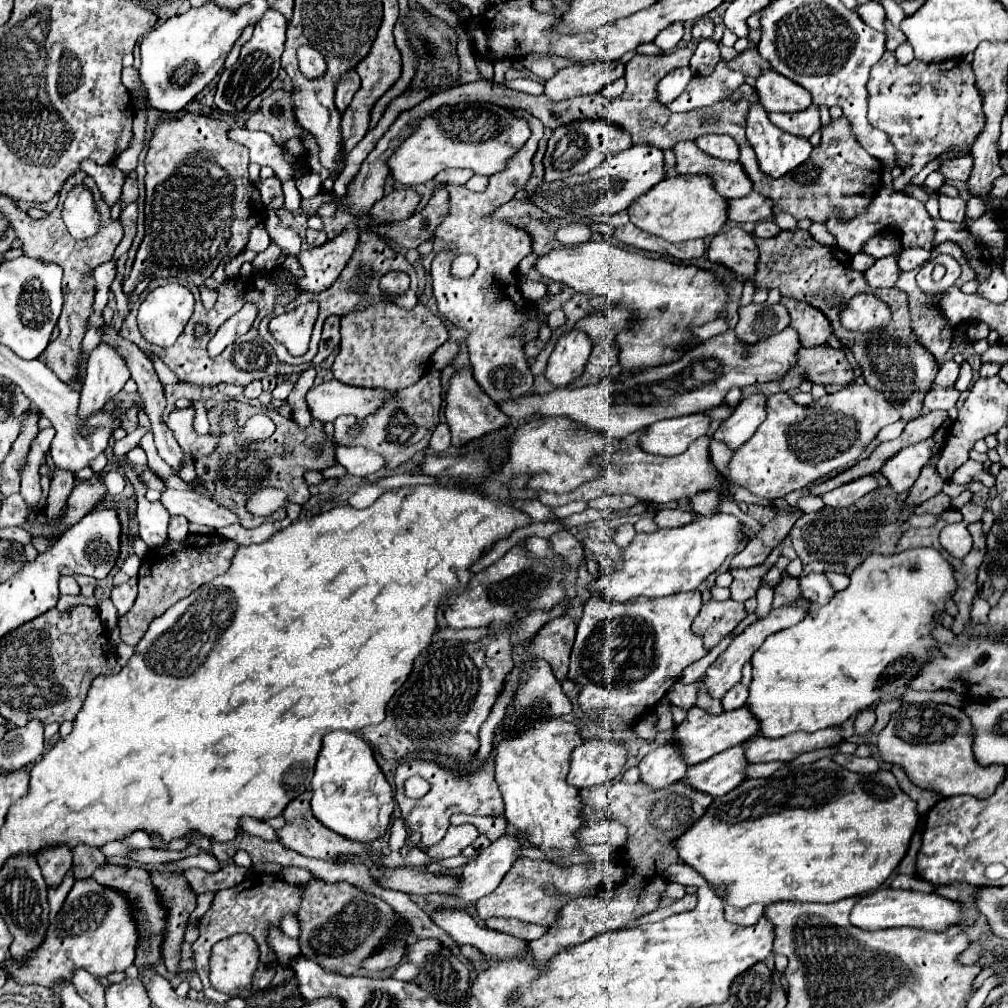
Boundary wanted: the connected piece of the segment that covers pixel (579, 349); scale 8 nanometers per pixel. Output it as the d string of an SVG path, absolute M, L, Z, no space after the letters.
M570 331L554 347L548 359L546 379L554 387L568 387L578 377L582 377L590 351L592 351L590 337L584 331Z

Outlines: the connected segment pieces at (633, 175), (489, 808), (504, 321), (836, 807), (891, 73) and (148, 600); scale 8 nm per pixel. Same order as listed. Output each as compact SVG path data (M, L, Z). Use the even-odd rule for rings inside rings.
M636 143L624 153L610 157L606 163L602 163L600 167L584 175L572 175L562 181L542 183L536 189L536 193L528 197L528 201L548 211L552 217L564 217L568 221L576 221L578 217L612 215L612 213L624 211L636 197L650 191L650 187L654 187L662 179L664 179L662 149L656 149L644 143Z
M496 751L490 753L490 757L484 761L484 765L480 769L476 769L474 773L466 773L466 775L446 769L434 761L424 761L420 757L416 757L416 759L408 757L408 759L400 761L400 765L396 767L396 775L394 775L396 801L400 805L402 819L404 819L406 827L410 831L418 831L422 835L424 847L432 847L434 843L444 839L452 813L464 811L466 815L484 815L484 817L504 815L504 801L502 801L498 785L494 781L494 755L496 755ZM412 775L424 777L432 785L430 793L424 795L422 799L408 799L404 795L404 781Z
M508 109L508 111L528 121L532 131L530 139L516 155L508 159L504 171L490 177L486 191L474 193L464 185L454 185L454 183L446 185L450 193L450 211L446 219L436 227L434 237L444 239L448 243L448 251L436 255L436 259L432 261L432 287L434 287L434 297L438 301L438 311L452 325L468 331L466 345L470 351L474 379L484 389L484 393L492 397L496 403L528 393L534 383L534 375L530 371L530 365L520 345L522 335L514 335L514 331L526 321L522 313L524 299L516 289L514 271L518 263L528 253L532 253L532 239L522 229L506 225L504 221L492 221L490 213L502 203L510 201L516 191L524 189L528 177L532 175L532 157L536 153L538 141L544 135L544 125L528 111L522 109ZM458 253L472 253L478 259L478 269L468 279L450 277L450 261Z
M824 757L804 767L780 769L768 779L742 781L730 793L714 799L706 813L672 845L680 861L696 869L710 887L722 889L716 895L736 909L776 901L834 903L878 889L906 855L916 825L916 803L898 787L890 771L862 777Z
M886 51L872 67L868 93L868 121L890 137L906 181L940 155L970 147L986 123L972 65L964 59L942 63L922 63L914 59L908 65L900 65L894 53Z
M188 535L188 539L182 543L168 541L164 547L150 551L150 555L142 561L142 569L138 575L138 599L134 603L134 609L118 621L122 641L132 647L138 645L140 639L144 637L148 625L152 623L152 619L160 617L168 607L172 607L180 599L188 597L204 583L210 583L214 577L226 573L236 549L238 549L238 545L234 541L224 541L224 539L216 539L216 537L212 541L206 535ZM214 543L218 543L222 547L216 547ZM178 549L182 549L180 559L176 553Z

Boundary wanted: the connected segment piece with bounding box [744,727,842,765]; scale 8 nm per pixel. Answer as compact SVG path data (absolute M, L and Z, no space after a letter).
M822 729L818 733L792 733L780 739L766 739L762 735L752 735L744 747L744 759L748 763L764 763L764 761L790 761L806 751L832 747L842 741L840 729Z

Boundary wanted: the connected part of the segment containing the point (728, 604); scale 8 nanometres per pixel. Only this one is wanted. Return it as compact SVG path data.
M734 599L708 601L702 605L698 617L692 623L692 631L704 641L706 649L712 649L746 617L744 603Z

